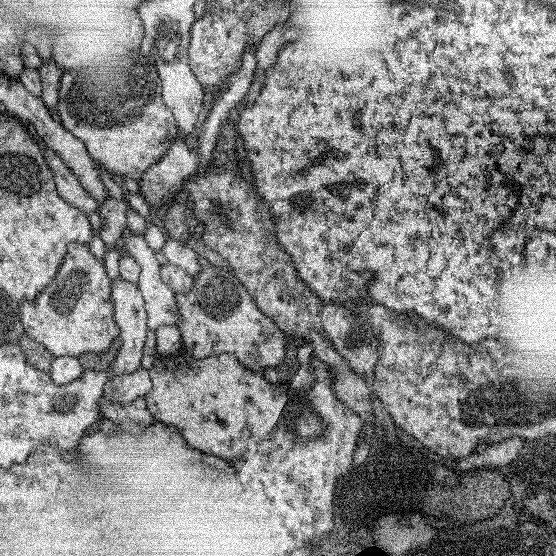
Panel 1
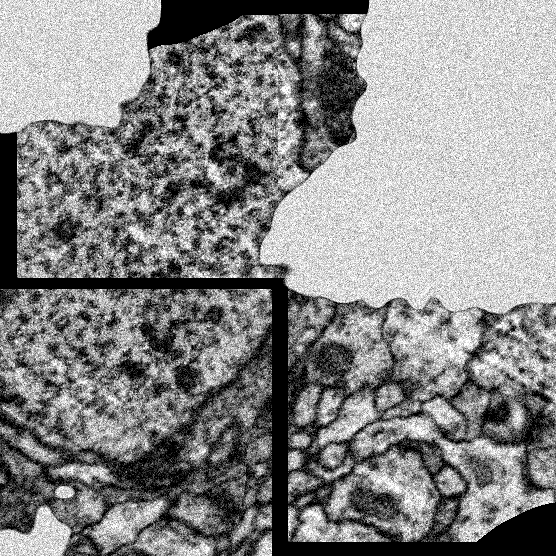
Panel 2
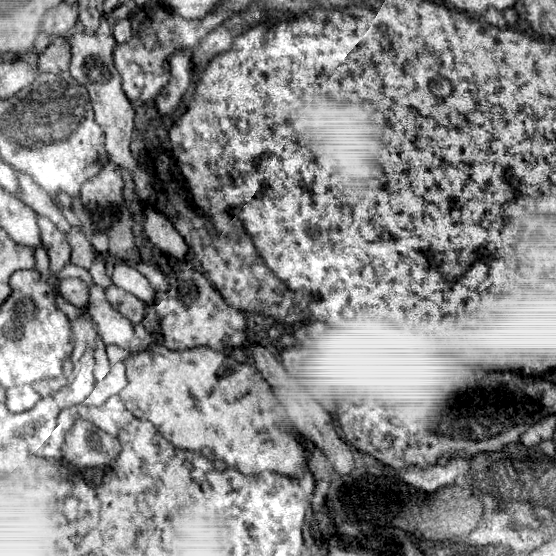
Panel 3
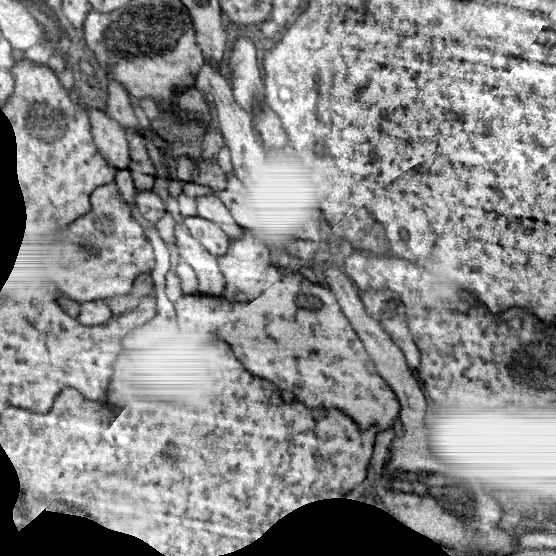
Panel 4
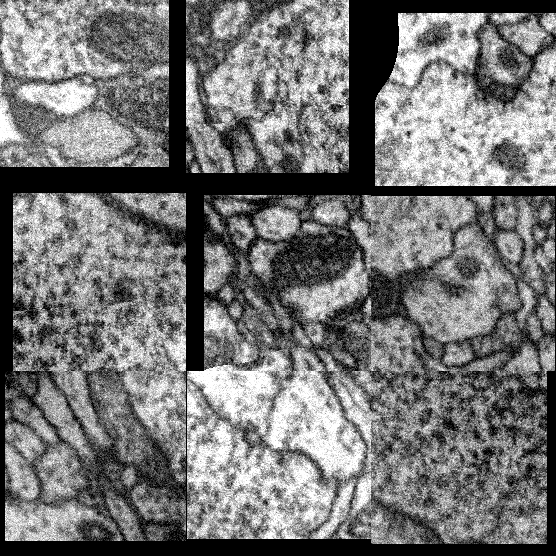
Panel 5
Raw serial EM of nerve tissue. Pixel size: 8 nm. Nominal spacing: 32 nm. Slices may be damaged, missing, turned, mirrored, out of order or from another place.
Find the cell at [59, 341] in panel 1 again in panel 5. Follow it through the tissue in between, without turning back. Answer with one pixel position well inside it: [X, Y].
[460, 299]

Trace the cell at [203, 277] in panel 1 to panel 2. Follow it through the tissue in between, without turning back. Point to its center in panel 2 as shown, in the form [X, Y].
[351, 352]

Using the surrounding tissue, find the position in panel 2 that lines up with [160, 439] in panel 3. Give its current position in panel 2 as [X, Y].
[482, 348]

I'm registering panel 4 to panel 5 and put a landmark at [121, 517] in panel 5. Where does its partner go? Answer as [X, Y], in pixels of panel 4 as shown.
[338, 287]

